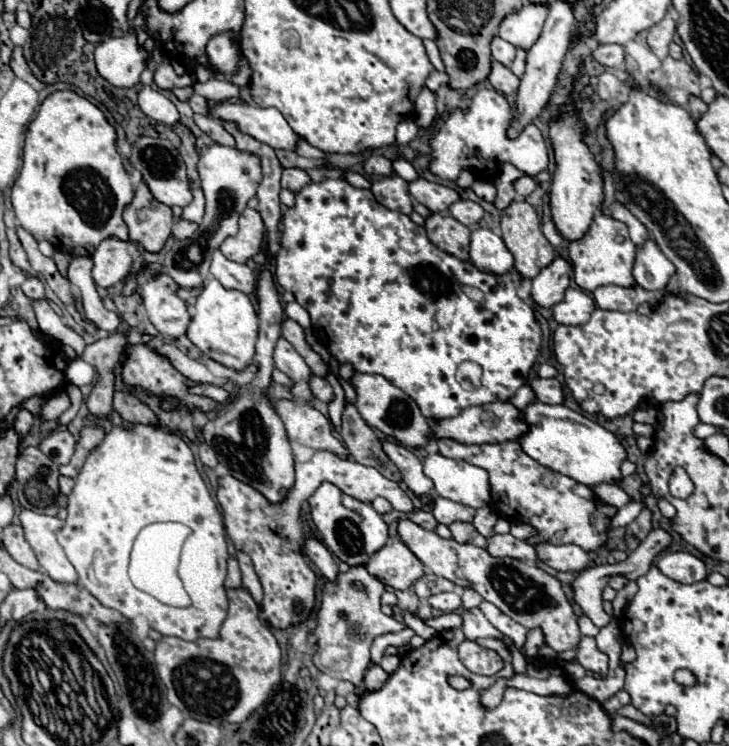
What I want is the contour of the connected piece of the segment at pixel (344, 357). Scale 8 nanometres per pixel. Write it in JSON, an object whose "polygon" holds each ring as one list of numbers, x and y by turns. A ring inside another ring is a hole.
{"polygon":[[327,178,321,182,311,182,307,186,303,186,297,192,295,198,295,206,287,208,287,212,283,214,283,238,281,238,281,250,277,252,277,260,275,260,275,276,277,282,285,288,291,290,295,294,295,300,311,314,311,322,313,328,317,330,317,336,321,340,323,346,327,346,327,350,343,364,343,362,351,362,353,368,357,372,371,372,371,374,381,374,385,376,391,384,395,384,397,388,401,388,403,392,407,392,417,406,421,408,423,416,427,420,437,420,437,418,453,418,457,414,461,414,465,408,469,406,477,406,477,404,489,404,489,402,497,402,497,400,507,400,511,398,523,384,525,378,531,370,531,366,535,364,535,358,539,354,539,344,541,344,541,328,539,322,535,320,533,308,529,304,525,304,517,294,517,286,521,284,521,276,513,270,501,276,493,276,493,274,485,274,481,270,477,270,471,262,459,260,453,254,447,254,443,250,439,250,425,234,423,226,417,226,415,222,409,220,409,216,387,210,383,204,379,204,375,200,375,196,371,194,371,190,363,190,363,188,353,188,349,182,337,178],[465,286,475,286,485,294,485,302,479,304,475,300,471,300,465,294],[471,360,482,368,481,384,475,388,464,389,457,380,458,366]]}

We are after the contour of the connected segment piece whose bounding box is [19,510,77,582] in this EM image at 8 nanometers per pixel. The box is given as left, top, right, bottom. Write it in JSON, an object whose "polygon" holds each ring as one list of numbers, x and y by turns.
{"polygon":[[21,510,19,520,41,570,57,582,77,582,75,568,55,538,55,532,63,526,63,520,57,516,35,514,33,510]]}

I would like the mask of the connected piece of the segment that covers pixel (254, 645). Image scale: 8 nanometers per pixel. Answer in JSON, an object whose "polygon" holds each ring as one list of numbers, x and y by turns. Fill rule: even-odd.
{"polygon":[[247,588,227,590,229,614,221,626,219,638,187,642,175,636,163,636,155,646,157,672,167,686,167,700,177,706,185,718,209,724,243,722,255,708,271,697,281,678,281,650,271,628,259,620,257,602]]}

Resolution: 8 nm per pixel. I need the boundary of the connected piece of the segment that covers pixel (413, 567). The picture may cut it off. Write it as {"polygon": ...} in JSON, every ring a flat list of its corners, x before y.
{"polygon":[[399,540,385,544,367,562,365,570,395,590,407,590,425,574,419,558]]}

